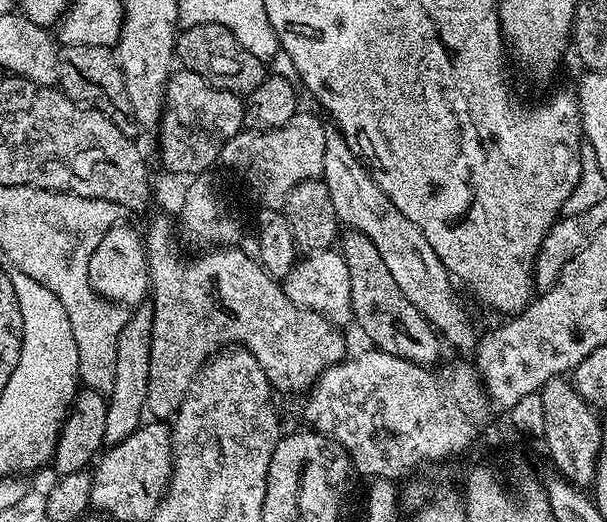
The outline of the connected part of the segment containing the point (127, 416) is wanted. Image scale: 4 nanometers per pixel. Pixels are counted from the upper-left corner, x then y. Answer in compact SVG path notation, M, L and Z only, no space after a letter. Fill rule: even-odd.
M142 304L128 315L123 332L119 336L117 349L117 375L115 384L107 395L106 443L122 442L131 432L135 432L146 413L147 380L151 368L151 332L153 331L152 305Z

